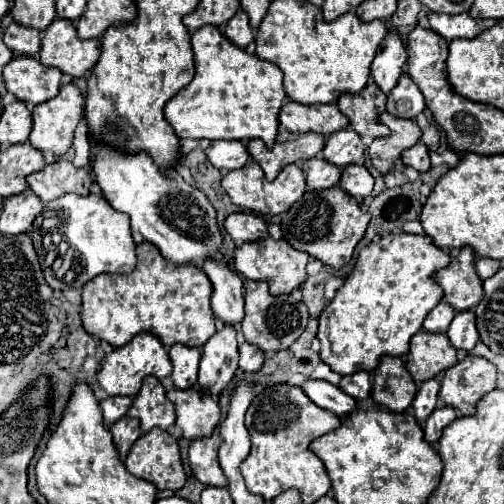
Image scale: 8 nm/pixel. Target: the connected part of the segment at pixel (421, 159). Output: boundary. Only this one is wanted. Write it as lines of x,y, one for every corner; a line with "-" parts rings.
417,143
415,147
409,147
407,151
403,151
401,161
403,161
403,165
409,165
409,167
417,169
419,173
423,173
423,171
427,171
431,167
429,149
423,143

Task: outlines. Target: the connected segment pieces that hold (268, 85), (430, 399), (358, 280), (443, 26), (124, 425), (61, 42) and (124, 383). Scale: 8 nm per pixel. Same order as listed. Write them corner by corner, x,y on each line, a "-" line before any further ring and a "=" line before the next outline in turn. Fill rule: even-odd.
215,25
197,29
191,37
195,55
195,77
165,105
165,119
179,139
261,139
273,147
277,135
277,115
285,99
281,69
273,63
249,55
229,43
=
429,379
419,387
413,401
413,415
417,419
427,419
433,413
437,405
437,393
439,393
439,383
435,379
=
402,232
367,245
353,273
337,289
333,301
319,317
319,357
339,375
375,371
383,355
407,355
411,337
421,329
429,311
443,299
433,273
449,265
449,255
425,235
=
429,11
429,25
435,33
445,37
447,41
453,41
457,37
461,39
473,39
481,31
493,27
497,21
495,19
473,19
467,13
461,15
437,15
=
123,417
119,419
113,427
111,427
111,435
113,435
113,441
115,441
115,447
119,451
119,457
125,461
127,453
131,451
135,439
139,439
143,435
137,419
131,419
131,417
=
55,19
41,39
39,59
47,67
57,67
61,73
81,77
93,69
101,53
99,39
79,39
73,21
=
139,333
137,337
133,337
133,341
129,341
127,345
123,345
119,349
113,349
105,357
101,371
97,373
97,381
107,391
109,397
115,397
115,395
135,397
147,375
153,375
157,379
165,379
171,375
171,371
173,371
173,365
171,365
169,353
163,347
163,343
151,333

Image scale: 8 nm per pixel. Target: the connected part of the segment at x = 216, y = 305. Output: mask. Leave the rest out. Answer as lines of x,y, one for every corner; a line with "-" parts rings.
219,257
205,259
203,271
213,283
213,297
211,307
215,311
215,317
223,323
237,325
241,323
245,311
243,311
243,283
241,277

